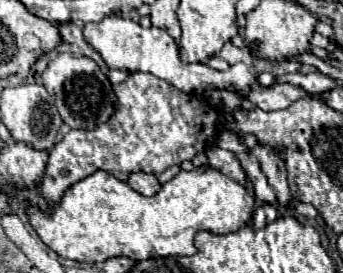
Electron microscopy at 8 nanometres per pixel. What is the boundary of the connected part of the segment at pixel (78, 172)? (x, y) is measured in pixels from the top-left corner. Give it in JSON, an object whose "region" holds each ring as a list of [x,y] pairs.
{"region":[[[144,72],[130,74],[126,82],[114,88],[114,92],[118,96],[116,114],[106,124],[96,130],[70,130],[50,150],[40,188],[54,204],[66,188],[98,170],[124,182],[132,172],[160,176],[166,168],[192,160],[216,140],[218,110],[200,96],[182,94],[168,82]]]}

